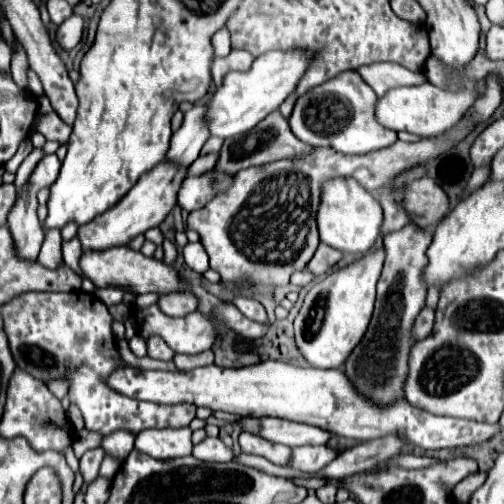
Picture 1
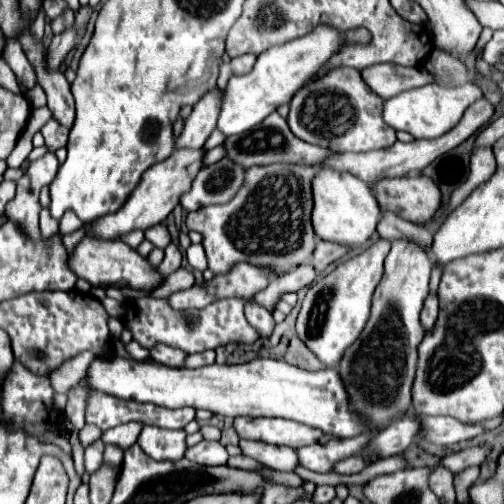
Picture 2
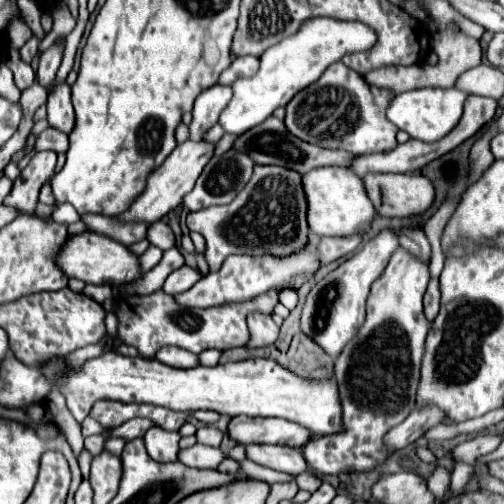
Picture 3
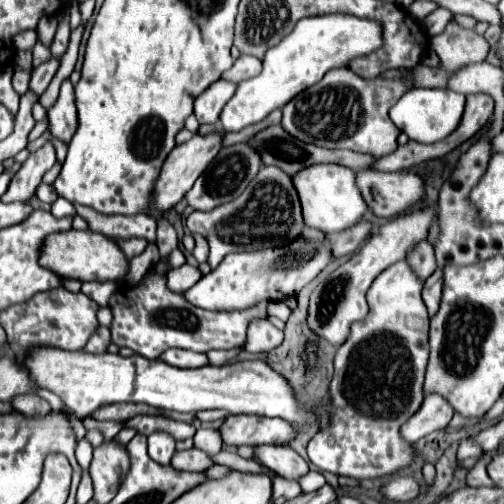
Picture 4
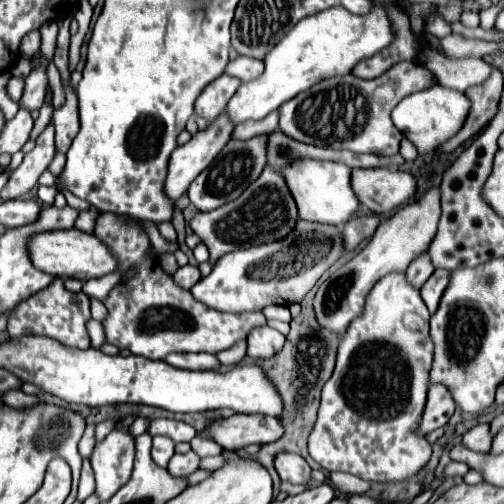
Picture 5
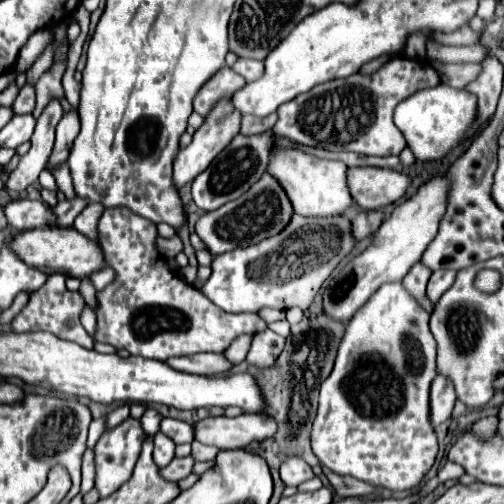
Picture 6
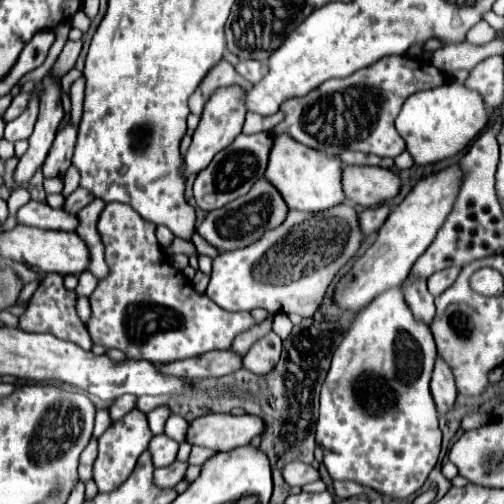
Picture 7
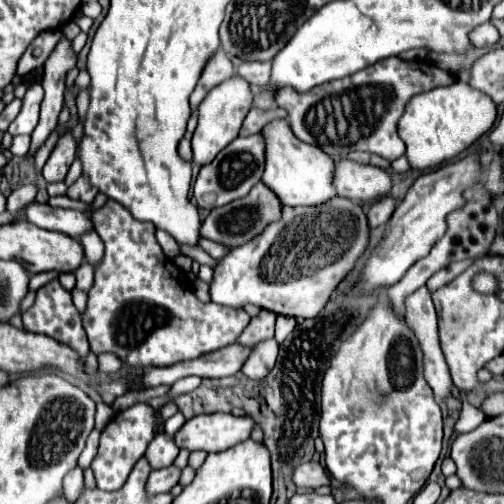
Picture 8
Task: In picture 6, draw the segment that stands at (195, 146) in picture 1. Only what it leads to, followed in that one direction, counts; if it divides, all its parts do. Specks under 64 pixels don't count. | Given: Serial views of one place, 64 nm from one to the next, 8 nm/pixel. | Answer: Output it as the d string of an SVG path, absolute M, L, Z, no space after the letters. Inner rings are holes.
M230 66L222 68L222 70L216 72L216 76L212 76L212 80L208 80L208 82L200 88L200 92L194 96L194 102L192 102L194 112L198 112L200 116L206 116L206 114L210 112L210 108L212 108L214 102L218 102L218 100L224 98L224 96L232 96L236 90L244 88L244 84L246 84L246 80L244 80L240 74L232 72Z

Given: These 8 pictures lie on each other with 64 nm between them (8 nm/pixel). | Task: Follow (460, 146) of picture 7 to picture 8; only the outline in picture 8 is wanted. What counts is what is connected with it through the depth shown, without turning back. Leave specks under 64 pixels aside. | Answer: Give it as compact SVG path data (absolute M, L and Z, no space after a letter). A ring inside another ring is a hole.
M456 80L452 86L434 88L418 94L406 106L404 116L398 124L398 134L406 144L406 158L410 168L426 170L446 160L456 158L460 152L470 148L482 134L486 134L496 120L496 104L490 96L472 88L466 82Z

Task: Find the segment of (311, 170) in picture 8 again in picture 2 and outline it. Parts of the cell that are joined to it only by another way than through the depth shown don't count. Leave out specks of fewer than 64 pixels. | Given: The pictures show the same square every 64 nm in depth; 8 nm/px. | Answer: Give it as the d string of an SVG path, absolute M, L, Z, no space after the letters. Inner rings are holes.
M332 168L320 170L316 174L316 180L312 180L312 194L312 226L318 238L358 248L368 242L372 232L376 232L376 224L380 220L380 206L372 196L370 186L352 176L350 172L336 172Z

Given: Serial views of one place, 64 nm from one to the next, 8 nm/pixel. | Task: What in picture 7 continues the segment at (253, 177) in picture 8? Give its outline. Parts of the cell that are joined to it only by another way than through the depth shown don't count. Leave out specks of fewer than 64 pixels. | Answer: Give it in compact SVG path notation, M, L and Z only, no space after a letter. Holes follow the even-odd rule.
M258 132L252 136L246 136L246 134L236 136L236 140L222 152L218 152L214 156L214 160L210 162L210 166L204 168L196 176L196 180L194 180L196 204L202 210L210 212L210 210L222 208L224 204L248 194L248 190L254 186L254 182L264 176L270 148L272 148L272 136L268 132Z

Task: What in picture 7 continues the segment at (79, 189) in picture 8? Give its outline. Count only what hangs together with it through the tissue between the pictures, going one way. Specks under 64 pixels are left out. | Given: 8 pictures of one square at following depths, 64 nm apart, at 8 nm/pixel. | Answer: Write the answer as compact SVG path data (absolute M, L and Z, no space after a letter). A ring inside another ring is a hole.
M76 188L76 190L66 198L66 206L64 206L64 210L76 214L78 210L82 210L82 208L84 208L86 204L90 204L92 200L94 200L94 196L92 196L90 192L84 192L82 188Z

